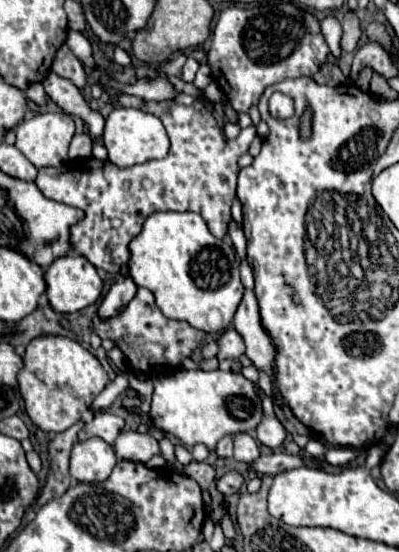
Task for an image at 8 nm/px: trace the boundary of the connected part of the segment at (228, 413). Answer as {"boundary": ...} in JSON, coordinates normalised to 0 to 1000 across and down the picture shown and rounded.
{"boundary":[[[484,668],[484,672],[419,676],[419,679],[388,687],[388,708],[383,708],[383,723],[378,723],[373,755],[378,755],[378,763],[358,763],[348,770],[348,781],[353,784],[363,784],[378,774],[388,774],[409,788],[439,792],[469,813],[484,813],[489,806],[504,803],[524,817],[534,817],[539,806],[544,806],[544,799],[559,788],[639,777],[649,770],[649,763],[659,759],[659,741],[654,741],[654,719],[639,712],[639,697],[629,690],[619,690],[604,676],[549,672],[549,668],[539,668],[539,672],[499,672],[499,668]]]}

